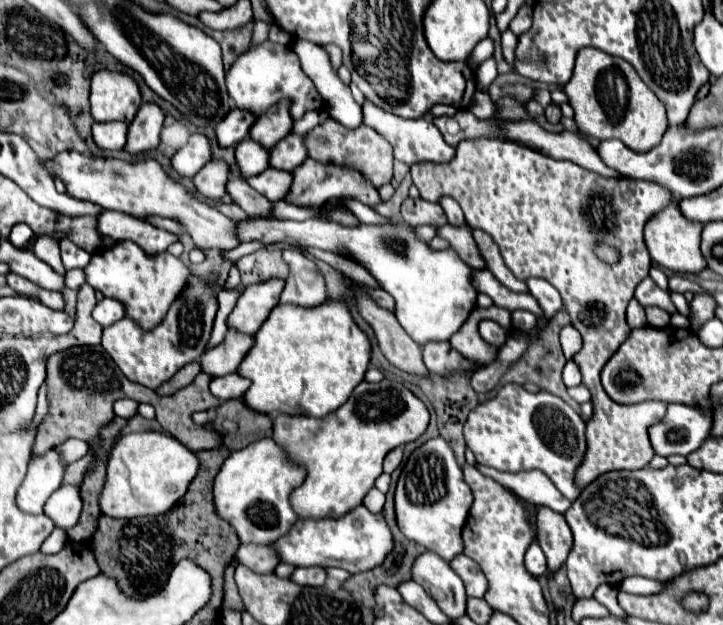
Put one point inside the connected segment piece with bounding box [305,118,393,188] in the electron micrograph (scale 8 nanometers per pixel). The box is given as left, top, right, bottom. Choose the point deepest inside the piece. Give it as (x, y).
(362, 148)

